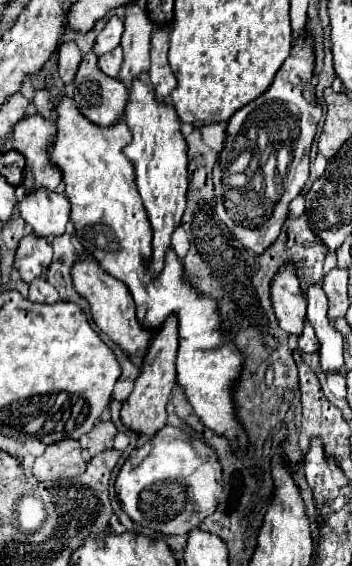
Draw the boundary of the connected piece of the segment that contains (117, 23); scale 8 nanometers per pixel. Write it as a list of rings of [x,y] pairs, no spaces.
[[[113,16],[109,18],[109,22],[105,24],[105,28],[101,30],[101,34],[97,36],[95,44],[93,44],[93,50],[97,56],[103,56],[107,52],[111,52],[113,48],[119,46],[119,40],[121,40],[121,34],[123,34],[123,20]]]

